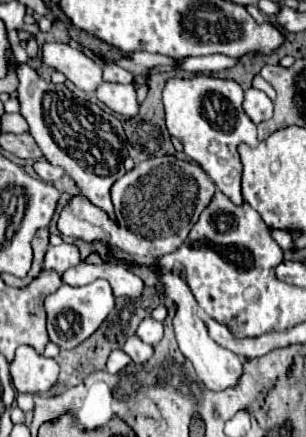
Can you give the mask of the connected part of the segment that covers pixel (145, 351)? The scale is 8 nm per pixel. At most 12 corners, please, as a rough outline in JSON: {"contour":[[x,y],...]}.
{"contour":[[135,335],[125,341],[125,351],[135,363],[145,363],[153,347]]}

